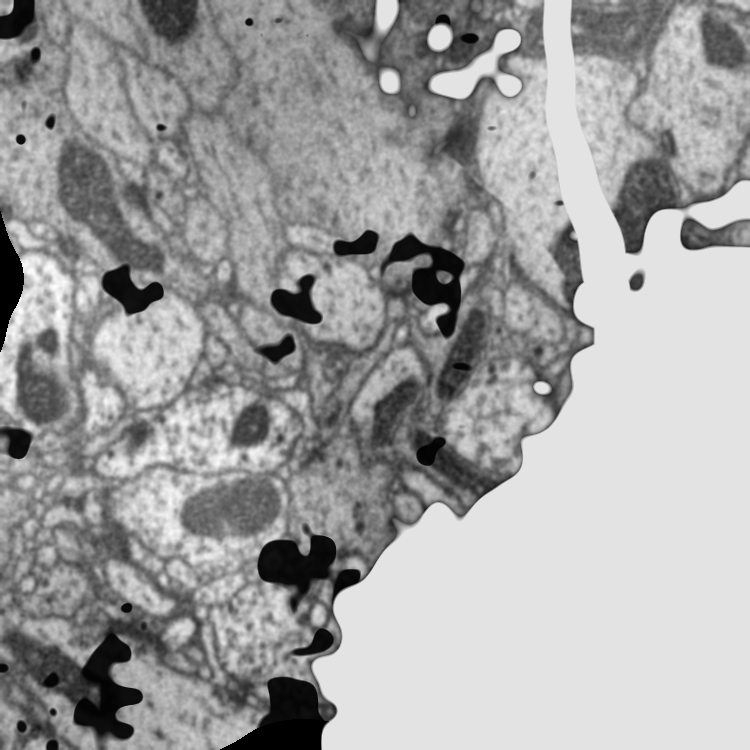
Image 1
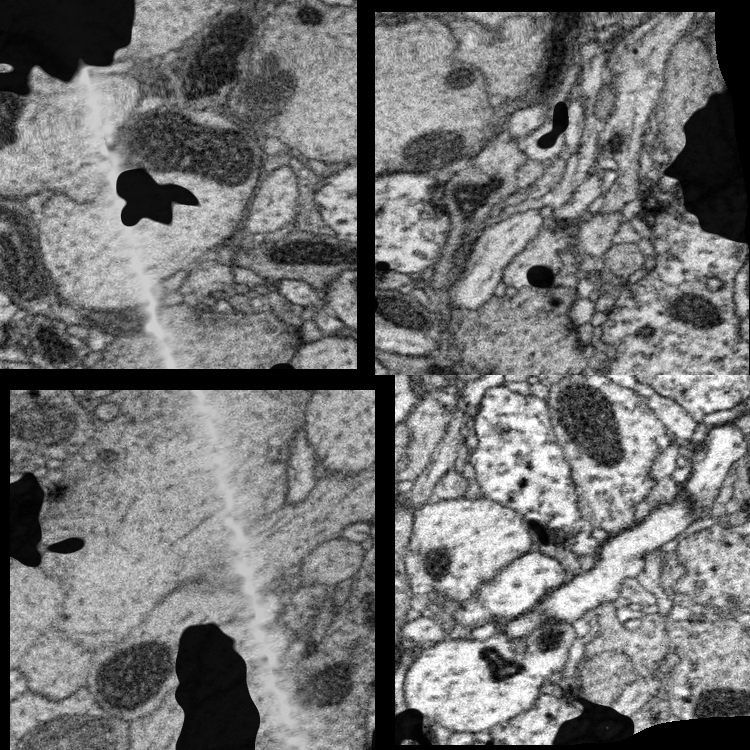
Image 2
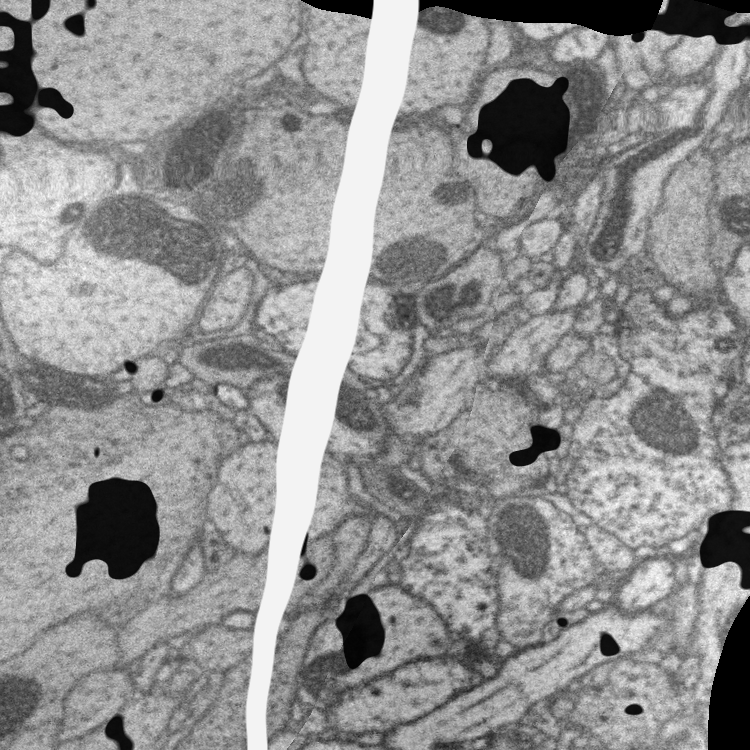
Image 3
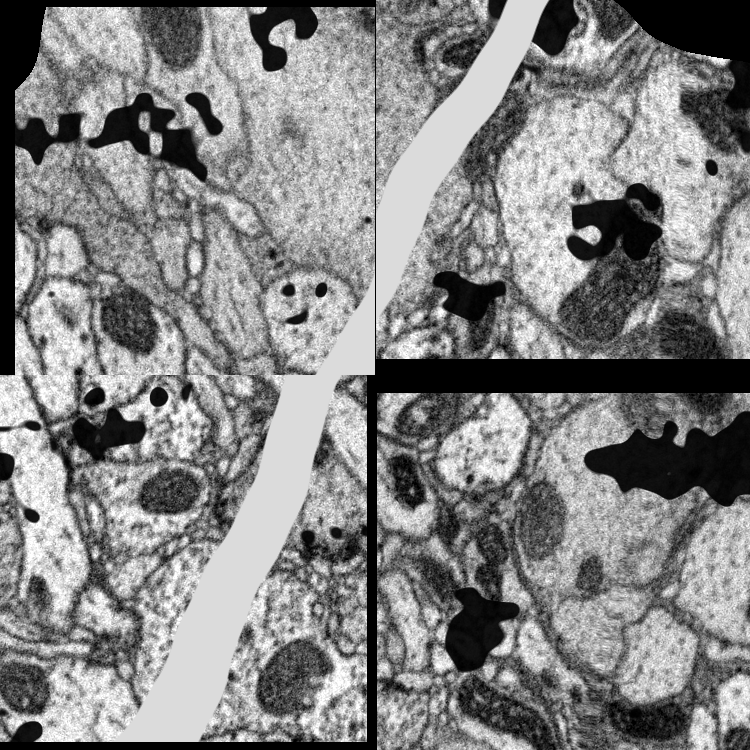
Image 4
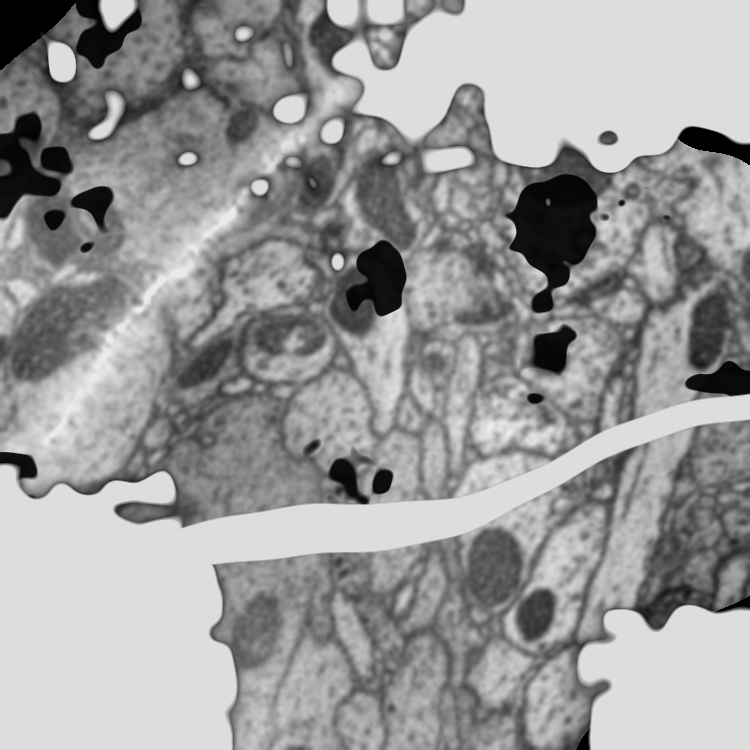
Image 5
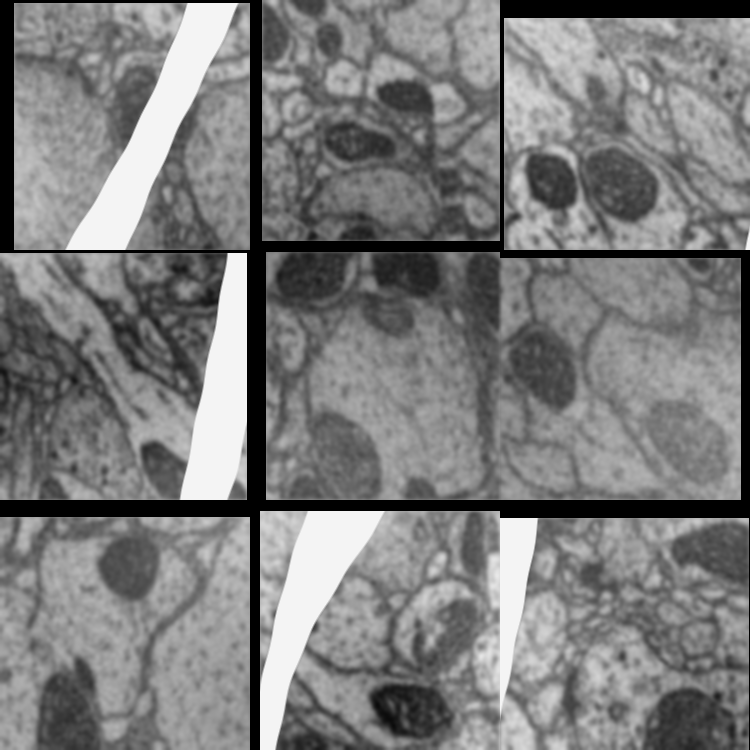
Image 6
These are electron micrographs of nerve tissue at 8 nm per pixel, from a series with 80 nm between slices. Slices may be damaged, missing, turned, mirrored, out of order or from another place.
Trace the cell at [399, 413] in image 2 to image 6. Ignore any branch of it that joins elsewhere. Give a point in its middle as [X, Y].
[345, 626]

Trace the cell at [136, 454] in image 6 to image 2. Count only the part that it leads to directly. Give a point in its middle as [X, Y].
[623, 556]

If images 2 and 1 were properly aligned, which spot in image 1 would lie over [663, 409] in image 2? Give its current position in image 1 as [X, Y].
[229, 581]

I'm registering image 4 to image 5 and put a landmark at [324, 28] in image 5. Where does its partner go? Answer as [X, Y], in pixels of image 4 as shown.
[572, 697]

